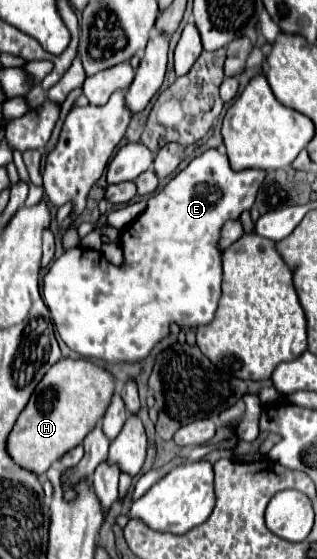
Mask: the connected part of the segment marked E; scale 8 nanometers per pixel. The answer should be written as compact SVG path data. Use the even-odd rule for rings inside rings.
M208 149L194 157L188 167L182 169L162 191L152 195L144 213L140 213L136 221L122 231L120 243L124 251L124 263L120 267L112 265L100 251L86 247L64 251L50 265L42 285L42 299L50 309L52 321L62 341L82 357L104 359L108 363L134 363L148 357L152 347L170 333L170 323L176 323L184 329L210 323L218 307L222 283L222 253L216 247L220 229L226 221L238 219L240 213L252 207L264 175L266 173L260 169L234 171L226 153Z

